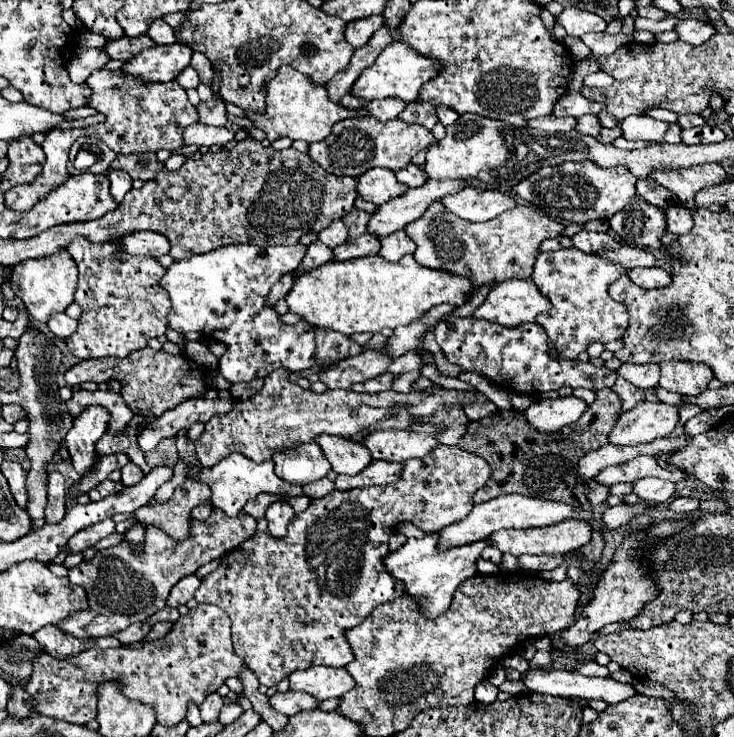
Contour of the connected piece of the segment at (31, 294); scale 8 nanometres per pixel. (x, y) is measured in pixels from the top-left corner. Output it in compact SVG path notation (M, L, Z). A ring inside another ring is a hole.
M62 248L56 254L42 256L42 258L30 258L12 268L10 274L10 284L14 294L24 302L26 310L36 322L46 322L50 314L64 312L70 302L74 302L74 292L76 292L76 276L78 268L72 260L72 256Z

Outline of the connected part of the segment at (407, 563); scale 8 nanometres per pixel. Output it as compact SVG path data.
M436 532L432 534L424 534L424 538L416 540L416 538L408 538L408 542L390 552L384 558L386 570L402 580L406 584L406 592L410 592L412 596L416 596L422 604L422 610L428 618L440 616L442 612L446 612L446 608L450 608L452 596L458 590L458 586L470 578L474 578L478 574L476 570L476 560L482 556L482 550L486 546L490 546L490 540L480 540L480 542L472 542L468 546L458 546L458 548L438 548L440 538Z

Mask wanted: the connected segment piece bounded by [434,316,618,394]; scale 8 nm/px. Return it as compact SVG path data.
M446 318L442 320L436 330L436 342L446 352L446 358L460 366L462 370L472 370L486 380L502 386L508 392L550 392L562 386L570 388L588 388L588 390L602 390L614 386L618 374L608 368L596 368L590 362L580 360L556 360L548 356L548 342L546 332L540 324L520 324L518 328L502 328L500 324L482 320L482 318Z

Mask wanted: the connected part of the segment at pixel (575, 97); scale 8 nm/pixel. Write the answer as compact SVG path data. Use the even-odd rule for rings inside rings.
M566 90L566 96L562 96L562 100L558 100L558 104L554 106L554 116L580 118L584 114L600 114L602 108L604 108L602 102L588 100L576 90Z

